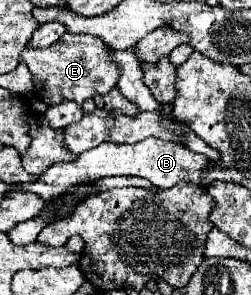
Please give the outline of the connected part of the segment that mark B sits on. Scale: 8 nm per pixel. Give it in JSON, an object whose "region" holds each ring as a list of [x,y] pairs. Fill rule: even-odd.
{"region":[[[145,138],[143,142],[125,144],[125,146],[103,142],[97,148],[79,154],[79,158],[75,162],[53,164],[43,176],[39,176],[37,182],[19,184],[17,188],[29,190],[45,200],[51,200],[51,198],[57,198],[59,194],[63,194],[65,190],[69,190],[71,186],[95,182],[105,176],[139,176],[139,178],[147,178],[151,184],[165,190],[165,188],[173,188],[179,182],[201,184],[201,174],[207,168],[207,162],[209,160],[203,154],[195,154],[195,152],[187,150],[185,146],[181,146],[179,142],[165,142],[159,138]]]}

